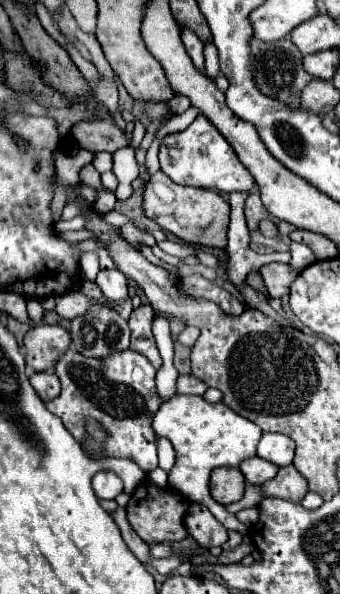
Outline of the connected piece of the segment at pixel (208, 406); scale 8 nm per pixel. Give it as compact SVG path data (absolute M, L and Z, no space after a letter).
M175 395L165 401L153 417L153 429L157 435L163 435L171 441L175 449L175 465L169 471L169 485L181 493L191 503L205 505L227 529L247 531L239 519L229 513L223 505L213 501L209 495L209 475L217 467L239 467L241 461L257 455L257 443L261 439L261 429L231 411L223 403L207 403L203 397L193 395Z

